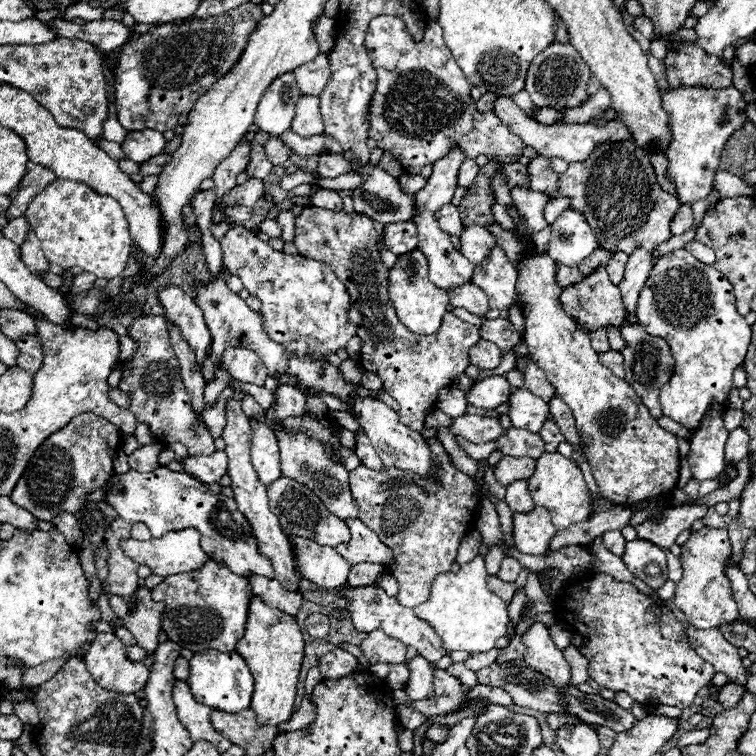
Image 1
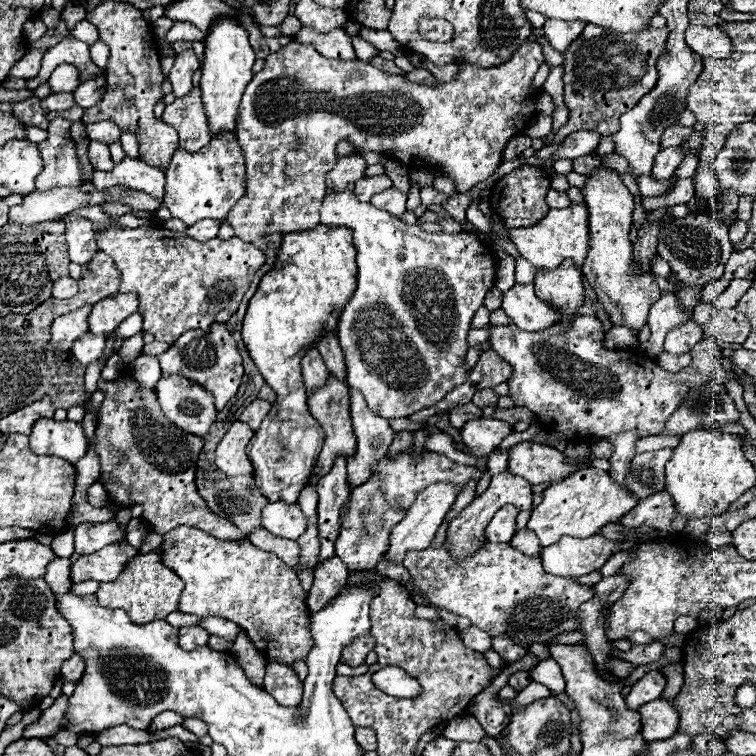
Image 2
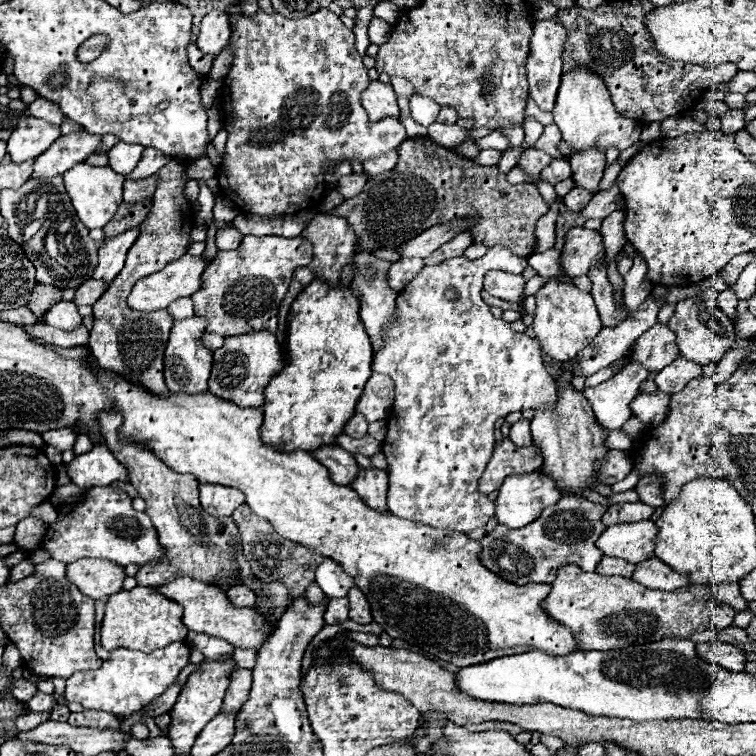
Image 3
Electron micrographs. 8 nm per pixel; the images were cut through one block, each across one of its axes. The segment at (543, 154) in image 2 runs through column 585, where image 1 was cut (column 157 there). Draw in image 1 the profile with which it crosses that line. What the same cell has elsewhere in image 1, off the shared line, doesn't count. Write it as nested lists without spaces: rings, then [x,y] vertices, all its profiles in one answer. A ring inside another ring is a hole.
[[[144,130],[144,132],[128,132],[122,150],[124,154],[134,162],[144,162],[152,156],[162,154],[166,146],[164,134],[156,130]]]

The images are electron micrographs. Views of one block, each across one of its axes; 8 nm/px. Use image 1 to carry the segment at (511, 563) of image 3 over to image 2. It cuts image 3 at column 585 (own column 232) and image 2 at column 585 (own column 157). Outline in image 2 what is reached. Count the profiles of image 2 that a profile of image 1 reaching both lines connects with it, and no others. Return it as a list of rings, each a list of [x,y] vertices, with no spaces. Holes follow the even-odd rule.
[[[584,468],[564,478],[560,484],[554,484],[544,490],[544,500],[532,510],[528,530],[536,532],[540,546],[550,546],[564,534],[574,538],[588,538],[604,524],[618,522],[636,504],[638,498],[628,494],[624,488],[618,488],[618,484],[610,478],[608,472],[598,468]]]

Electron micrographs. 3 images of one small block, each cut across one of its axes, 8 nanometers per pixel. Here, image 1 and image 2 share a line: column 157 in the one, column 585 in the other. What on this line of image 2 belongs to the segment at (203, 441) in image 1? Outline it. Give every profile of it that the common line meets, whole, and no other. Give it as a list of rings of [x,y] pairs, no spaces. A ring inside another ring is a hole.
[[[574,316],[570,328],[554,324],[540,332],[522,332],[512,324],[492,326],[488,344],[490,350],[512,366],[508,386],[514,404],[530,408],[542,424],[550,424],[552,430],[568,438],[608,438],[634,428],[640,438],[652,436],[662,430],[666,416],[678,408],[690,388],[706,382],[726,384],[728,380],[754,384],[750,376],[736,376],[724,370],[722,352],[708,338],[692,348],[692,364],[680,372],[666,372],[654,358],[634,350],[624,350],[624,354],[622,350],[608,350],[604,346],[602,324],[594,316]]]

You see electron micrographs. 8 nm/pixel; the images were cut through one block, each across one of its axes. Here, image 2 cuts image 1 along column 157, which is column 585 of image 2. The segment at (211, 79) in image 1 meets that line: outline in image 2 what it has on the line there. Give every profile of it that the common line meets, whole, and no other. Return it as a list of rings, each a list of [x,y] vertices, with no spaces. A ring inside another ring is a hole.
[[[586,24],[582,36],[564,54],[564,104],[568,106],[568,122],[556,130],[552,144],[560,144],[566,136],[580,130],[610,136],[618,128],[618,116],[634,108],[654,88],[658,80],[656,62],[666,52],[668,32],[666,26],[646,28],[644,32],[614,32]]]

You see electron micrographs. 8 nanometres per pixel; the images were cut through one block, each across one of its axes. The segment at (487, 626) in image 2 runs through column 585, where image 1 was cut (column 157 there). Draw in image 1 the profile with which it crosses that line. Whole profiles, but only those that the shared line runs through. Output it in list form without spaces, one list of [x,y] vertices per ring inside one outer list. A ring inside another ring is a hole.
[[[214,558],[206,560],[200,570],[166,576],[164,582],[152,590],[152,598],[156,602],[164,602],[162,630],[166,632],[168,640],[192,652],[202,652],[208,648],[232,652],[244,634],[252,596],[248,578],[236,576],[230,568],[226,568],[222,562],[218,564]]]

